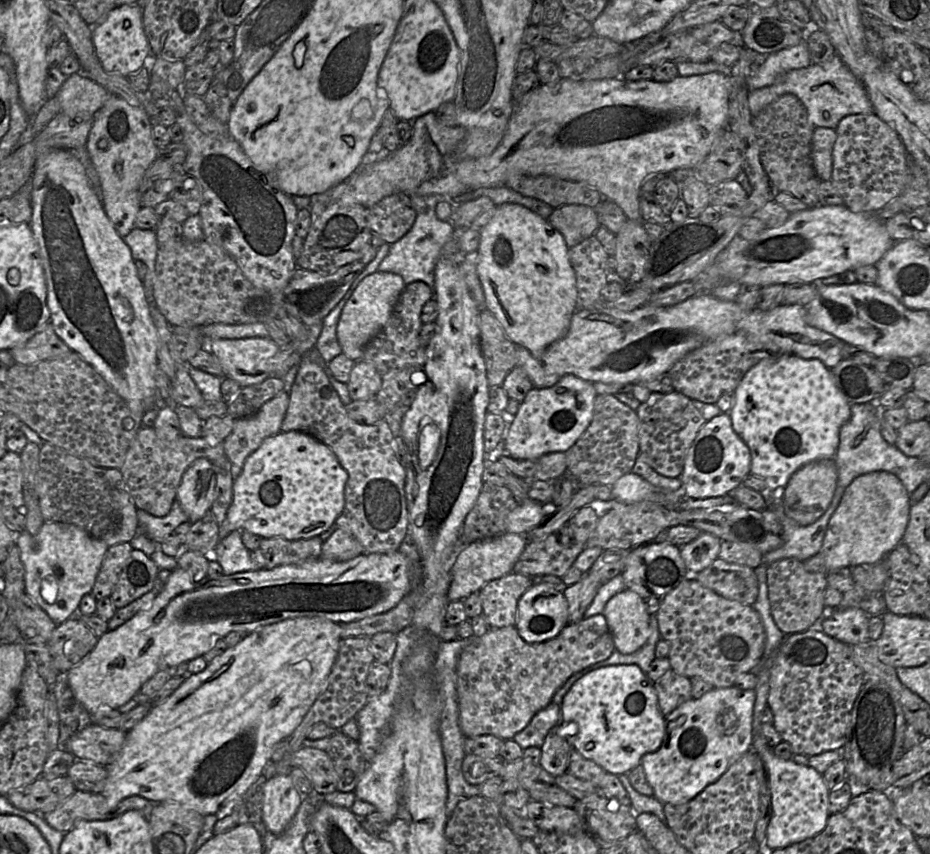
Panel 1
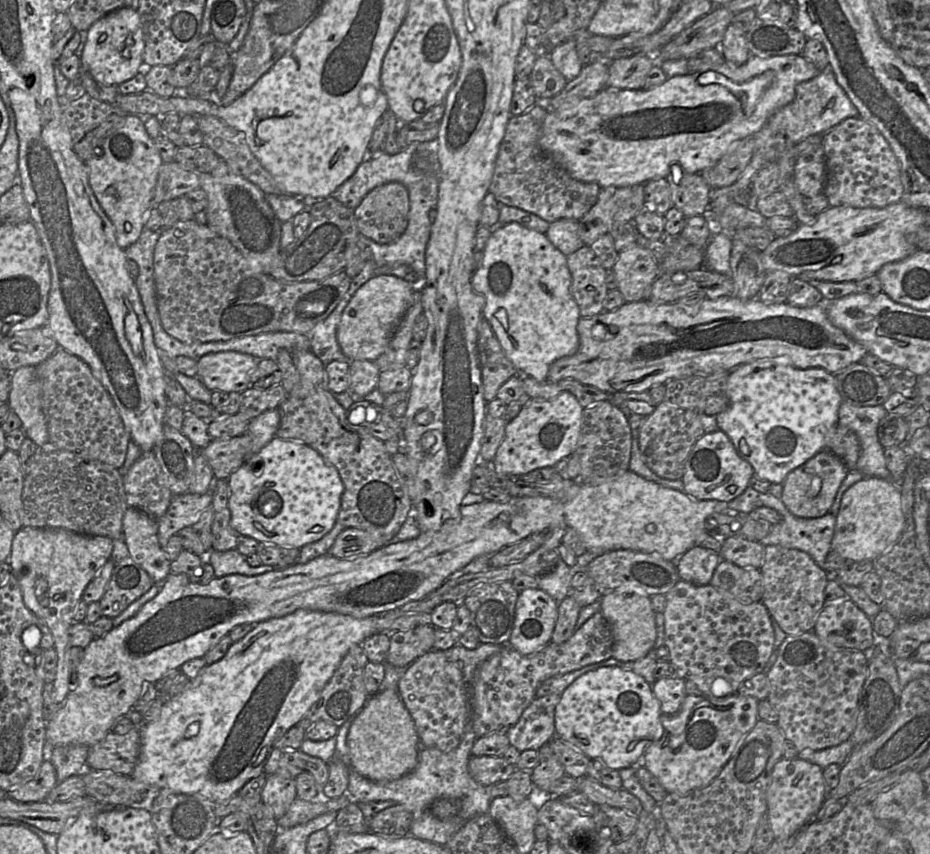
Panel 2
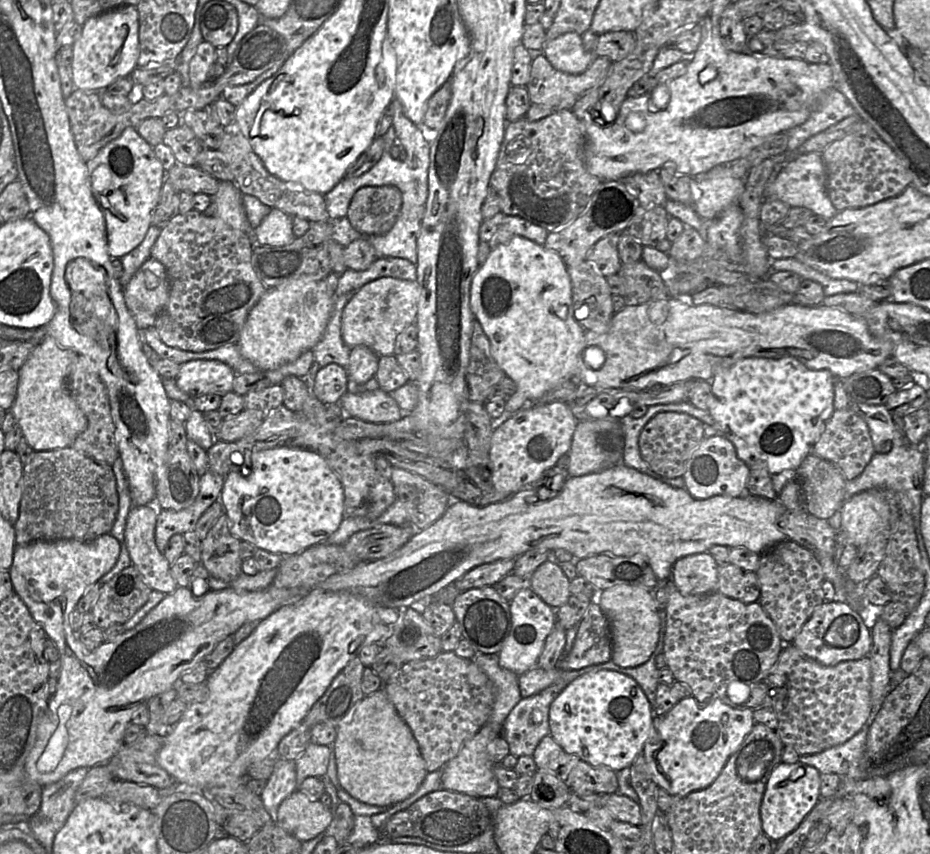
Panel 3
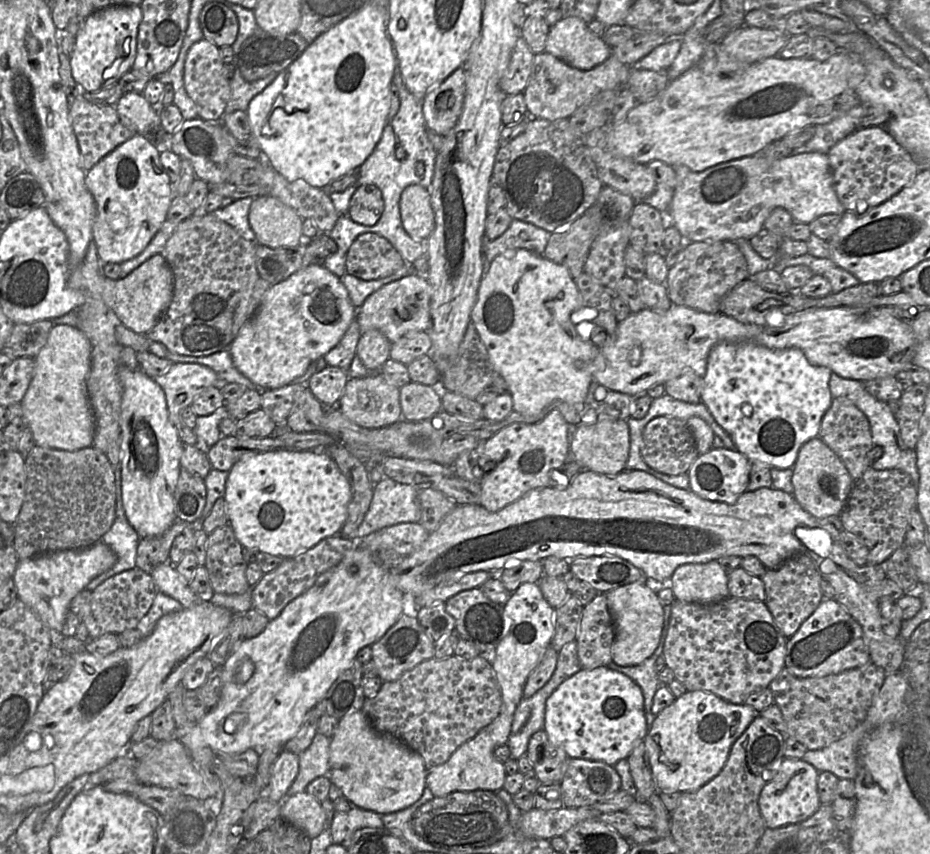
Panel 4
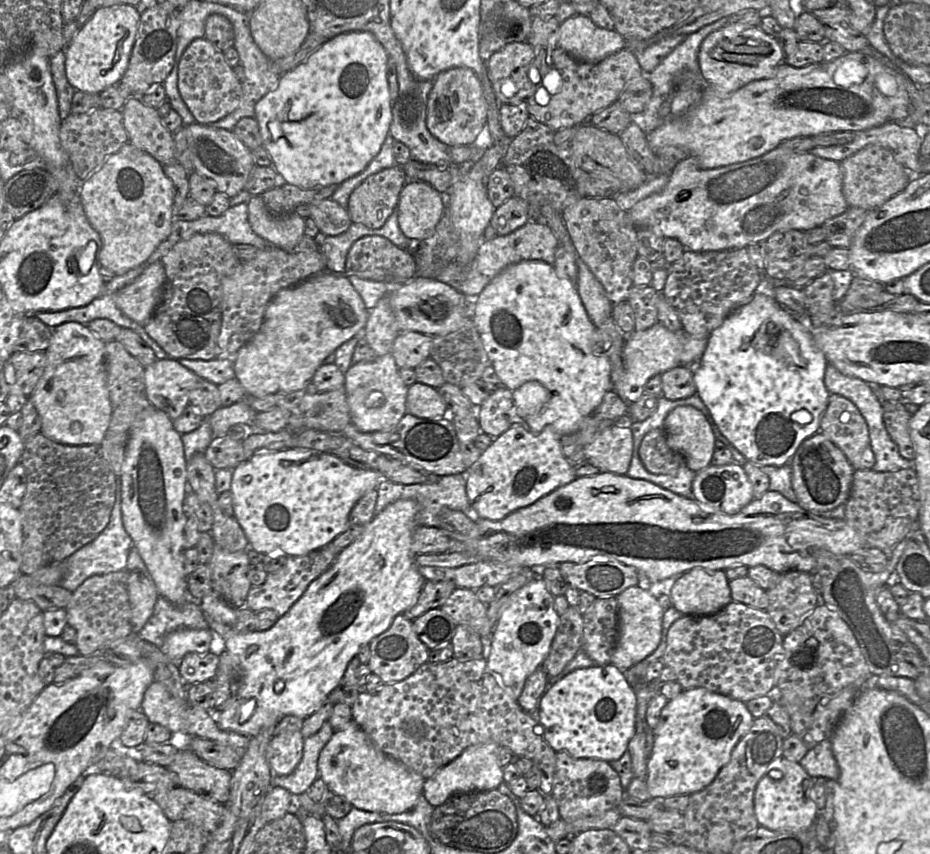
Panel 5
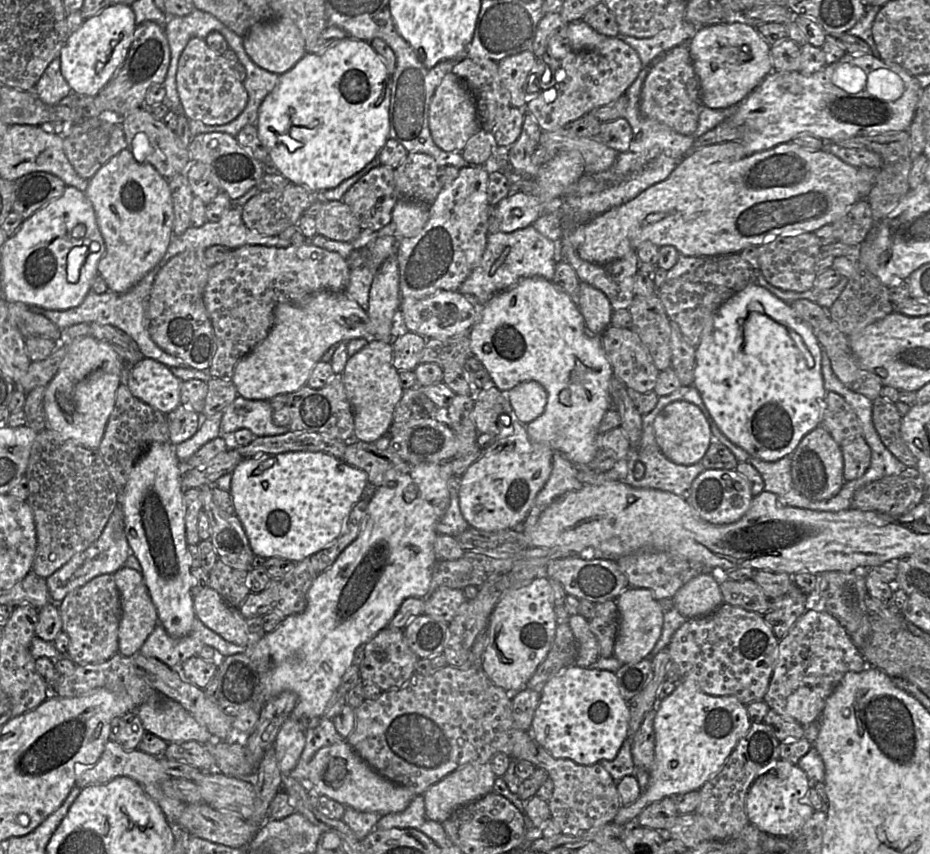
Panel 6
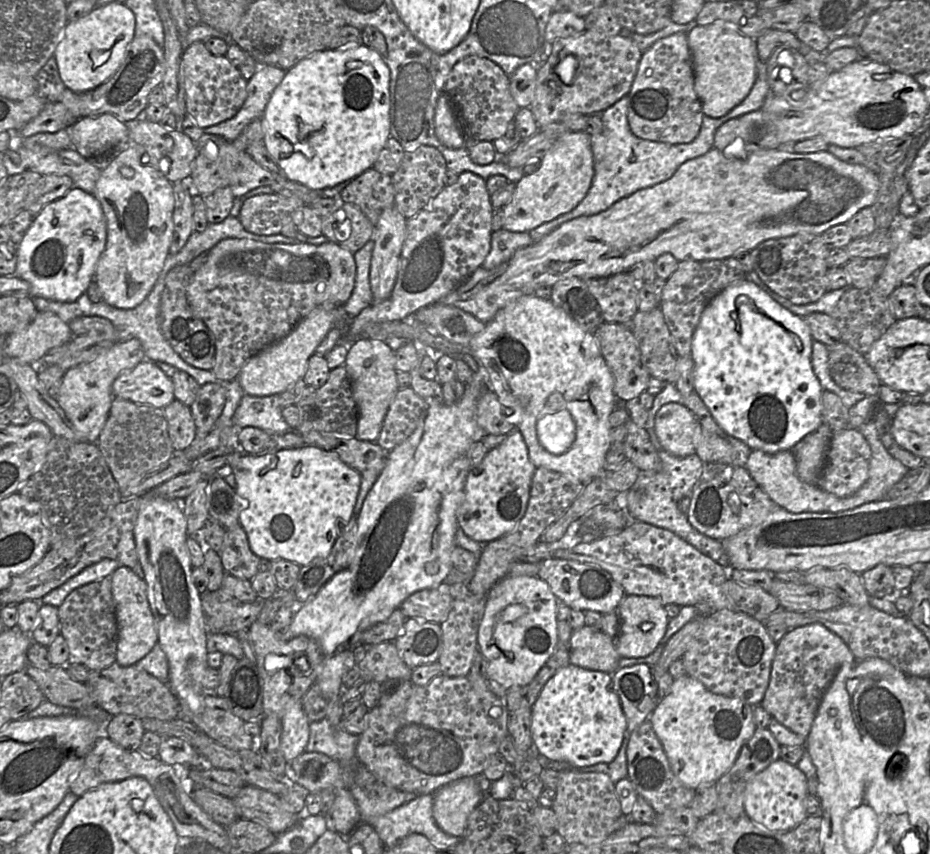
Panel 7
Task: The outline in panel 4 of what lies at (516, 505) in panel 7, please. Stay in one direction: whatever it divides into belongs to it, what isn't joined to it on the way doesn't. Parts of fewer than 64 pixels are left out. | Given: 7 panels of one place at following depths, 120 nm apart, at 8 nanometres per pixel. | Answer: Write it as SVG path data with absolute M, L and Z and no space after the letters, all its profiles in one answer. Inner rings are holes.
M557 409L549 411L537 423L514 422L483 443L483 455L488 461L488 473L479 483L479 504L490 512L497 512L514 503L530 490L550 487L550 472L565 463L570 448L570 424Z

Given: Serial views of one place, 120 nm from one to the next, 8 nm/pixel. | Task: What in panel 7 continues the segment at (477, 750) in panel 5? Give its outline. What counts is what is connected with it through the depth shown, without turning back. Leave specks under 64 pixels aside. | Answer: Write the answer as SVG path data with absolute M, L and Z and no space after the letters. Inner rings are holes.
M469 776L454 780L433 793L433 817L440 829L461 838L467 819L484 799L477 778Z

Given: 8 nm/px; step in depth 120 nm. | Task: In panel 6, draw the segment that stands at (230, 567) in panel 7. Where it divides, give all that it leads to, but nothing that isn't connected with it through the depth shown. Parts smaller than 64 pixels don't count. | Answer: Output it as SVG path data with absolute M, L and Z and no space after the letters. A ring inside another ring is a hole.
M202 485L199 497L206 512L210 527L210 540L218 558L238 570L251 569L254 557L248 537L237 515L230 515L220 509L213 500L213 485Z

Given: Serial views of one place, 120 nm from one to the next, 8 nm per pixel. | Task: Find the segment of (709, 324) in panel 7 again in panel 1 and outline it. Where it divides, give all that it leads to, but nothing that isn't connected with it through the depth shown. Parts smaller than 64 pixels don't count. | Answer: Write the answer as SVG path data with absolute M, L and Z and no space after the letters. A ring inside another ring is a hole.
M790 354L763 359L747 371L734 393L735 402L729 411L732 427L750 449L750 473L761 477L767 489L784 488L791 475L806 463L834 458L840 429L851 416L851 404L836 386L831 369L819 359Z

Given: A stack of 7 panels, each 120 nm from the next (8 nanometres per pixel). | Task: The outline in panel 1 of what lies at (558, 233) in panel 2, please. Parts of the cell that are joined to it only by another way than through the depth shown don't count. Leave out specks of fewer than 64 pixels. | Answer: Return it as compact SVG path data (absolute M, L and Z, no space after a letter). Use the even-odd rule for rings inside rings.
M577 204L554 209L548 221L563 235L569 249L594 235L600 227L597 213L593 208Z

